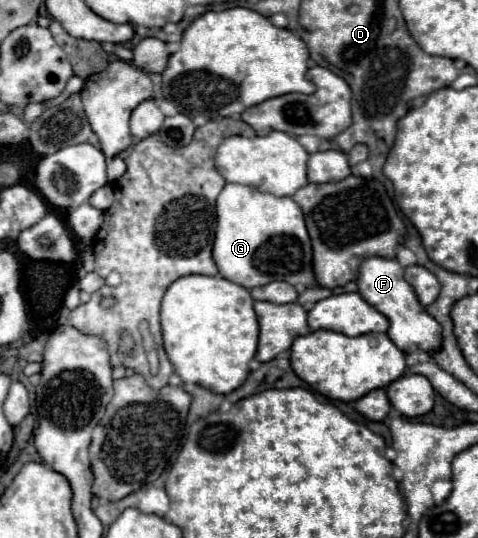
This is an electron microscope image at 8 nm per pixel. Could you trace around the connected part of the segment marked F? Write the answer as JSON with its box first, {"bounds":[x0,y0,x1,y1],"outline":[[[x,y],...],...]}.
{"bounds":[356,257,442,351],"outline":[[[366,257],[366,259],[362,259],[362,263],[358,267],[356,285],[358,285],[358,293],[372,307],[376,307],[378,311],[382,311],[382,315],[388,317],[388,321],[390,321],[388,337],[402,351],[408,351],[410,345],[418,345],[424,351],[440,347],[440,341],[442,341],[440,325],[422,309],[422,305],[416,299],[414,289],[404,279],[404,267],[396,259],[382,259],[382,257]]]}

